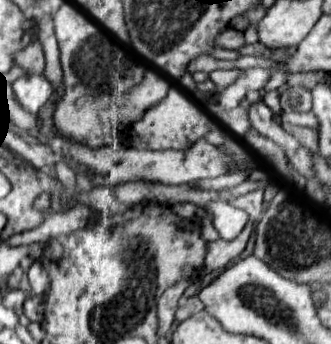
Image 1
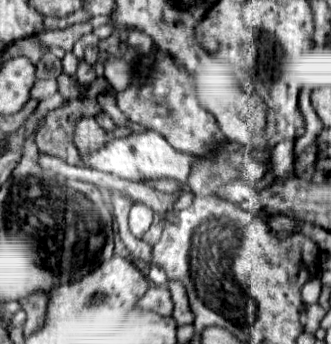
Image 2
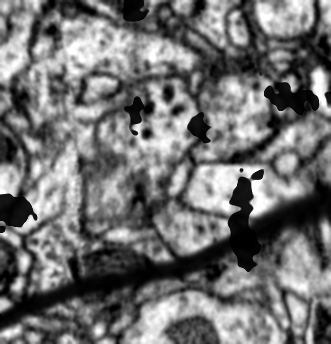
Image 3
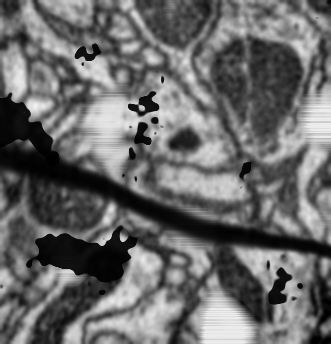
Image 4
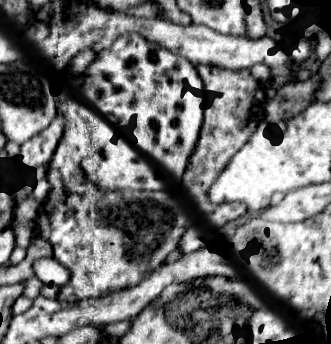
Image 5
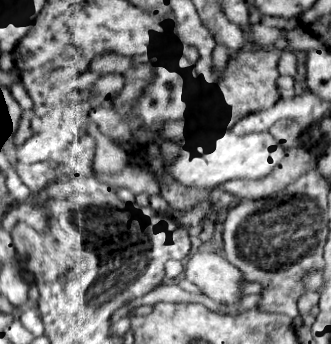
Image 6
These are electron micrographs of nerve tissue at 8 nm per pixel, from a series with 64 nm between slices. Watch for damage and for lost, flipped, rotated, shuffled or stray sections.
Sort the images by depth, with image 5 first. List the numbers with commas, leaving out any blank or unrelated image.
5, 3, 6, 2, 1, 4

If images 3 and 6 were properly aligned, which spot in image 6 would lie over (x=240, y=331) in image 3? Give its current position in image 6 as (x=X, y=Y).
(x=245, y=335)

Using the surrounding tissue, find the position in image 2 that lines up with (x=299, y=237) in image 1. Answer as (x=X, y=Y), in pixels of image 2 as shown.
(x=67, y=236)

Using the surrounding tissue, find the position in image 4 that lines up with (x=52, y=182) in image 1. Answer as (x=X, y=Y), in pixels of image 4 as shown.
(x=301, y=199)

